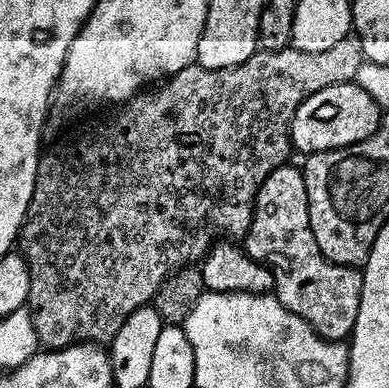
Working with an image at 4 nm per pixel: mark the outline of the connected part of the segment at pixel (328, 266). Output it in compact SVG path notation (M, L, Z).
M288 163L277 167L261 183L255 193L255 204L251 211L251 226L245 234L245 248L253 261L259 261L270 269L275 287L274 296L279 298L288 313L305 319L314 327L315 332L327 341L343 341L350 338L351 329L357 319L357 307L361 307L361 287L363 275L358 268L350 265L338 265L325 255L321 255L321 247L317 247L317 239L313 239L313 227L309 223L309 199L303 178L302 168Z

